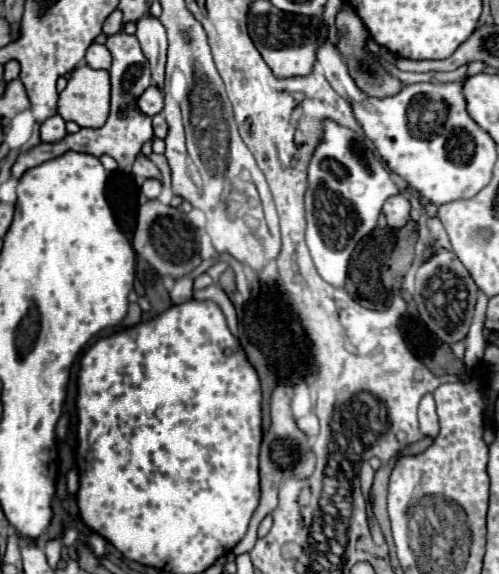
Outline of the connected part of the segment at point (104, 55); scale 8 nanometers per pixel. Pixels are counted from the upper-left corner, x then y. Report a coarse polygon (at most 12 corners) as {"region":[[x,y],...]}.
{"region":[[104,44],[88,48],[84,62],[108,70],[112,56]]}

